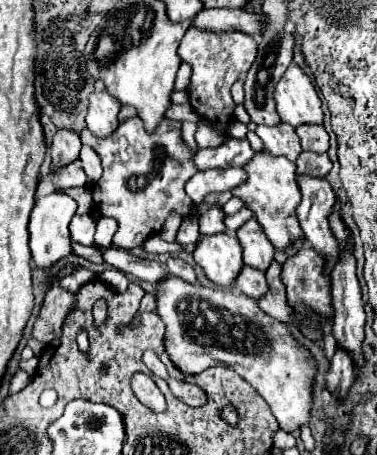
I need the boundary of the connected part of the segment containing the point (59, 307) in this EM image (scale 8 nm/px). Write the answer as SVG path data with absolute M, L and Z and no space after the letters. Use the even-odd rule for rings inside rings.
M53 284L53 288L45 296L43 308L35 320L32 336L45 345L60 338L63 322L75 310L75 306L77 306L75 292L69 292L63 286Z

